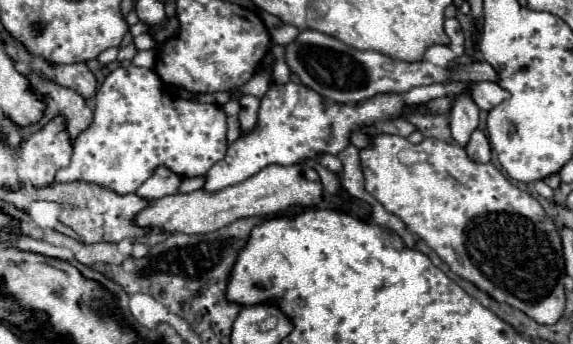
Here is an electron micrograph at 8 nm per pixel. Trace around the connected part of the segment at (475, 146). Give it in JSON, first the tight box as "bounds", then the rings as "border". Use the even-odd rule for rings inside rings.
{"bounds":[464,130,490,162],"border":[[[474,130],[470,136],[470,142],[464,146],[466,154],[476,162],[488,162],[490,160],[490,142],[484,132]]]}

